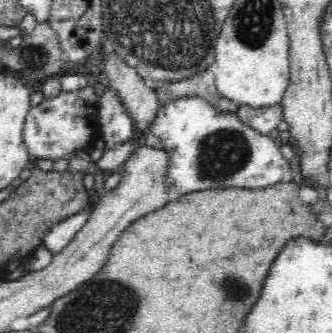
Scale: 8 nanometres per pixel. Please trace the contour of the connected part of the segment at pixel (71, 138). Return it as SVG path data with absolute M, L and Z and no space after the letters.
M93 86L77 90L61 90L59 95L44 98L39 105L34 105L27 113L23 127L23 139L32 160L69 161L73 153L81 149L87 152L89 143L100 135L99 91Z

